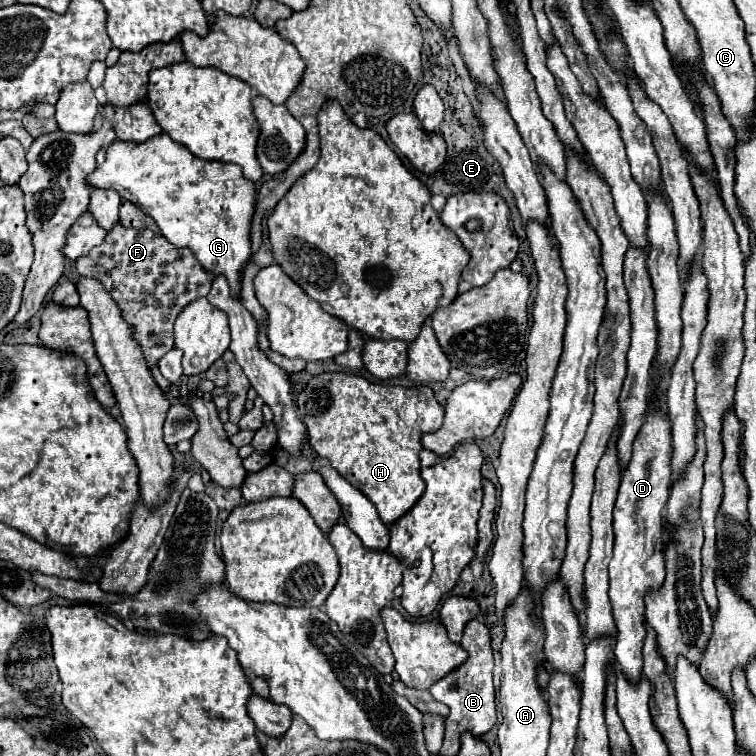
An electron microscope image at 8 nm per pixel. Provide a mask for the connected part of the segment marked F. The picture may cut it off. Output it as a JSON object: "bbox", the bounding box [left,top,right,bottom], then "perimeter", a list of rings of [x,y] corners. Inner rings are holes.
{"bbox":[76,223,210,369],"perimeter":[[[120,223],[106,235],[100,247],[94,247],[90,255],[78,259],[76,269],[82,277],[98,279],[118,303],[122,317],[132,327],[132,337],[144,353],[148,369],[174,347],[172,325],[178,313],[210,291],[210,275],[202,271],[192,251],[178,251],[170,241],[150,229],[132,229]]]}

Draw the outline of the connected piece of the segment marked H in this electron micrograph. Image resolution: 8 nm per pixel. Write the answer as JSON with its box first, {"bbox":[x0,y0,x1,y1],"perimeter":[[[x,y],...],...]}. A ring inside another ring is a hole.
{"bbox":[298,373,444,525],"perimeter":[[[322,373],[312,377],[298,395],[298,415],[308,429],[314,453],[328,459],[352,487],[366,495],[386,525],[392,525],[416,505],[424,493],[424,479],[420,477],[422,435],[438,431],[444,421],[444,407],[436,401],[430,387],[392,387],[388,383],[370,383],[358,375]]]}

